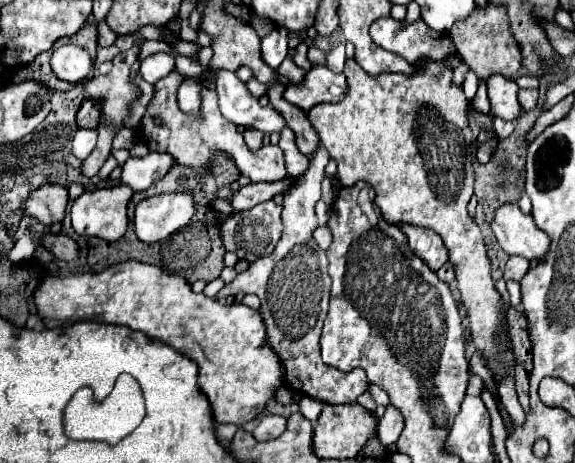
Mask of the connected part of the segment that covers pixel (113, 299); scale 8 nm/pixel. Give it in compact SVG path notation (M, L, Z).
M129 260L129 262L121 262L117 266L111 266L99 274L73 274L73 276L49 276L43 280L43 284L37 288L35 292L35 304L37 304L37 310L39 310L39 316L41 320L45 322L47 328L55 328L55 326L67 326L71 322L79 322L79 320L95 320L95 322L107 322L107 324L123 324L123 326L129 326L131 330L141 330L145 332L149 338L157 338L169 346L173 346L177 352L183 352L187 354L189 358L193 358L199 366L199 388L207 394L207 398L211 400L211 406L213 406L213 416L217 422L227 422L227 424L245 424L249 420L255 420L267 406L269 400L275 398L277 390L283 384L283 364L279 360L279 356L275 354L275 350L271 348L271 344L267 344L267 328L263 324L263 318L261 318L261 312L259 310L253 310L249 306L243 306L243 304L221 304L219 300L213 300L213 298L207 298L205 294L195 294L191 290L191 286L187 284L185 278L181 276L167 276L163 274L157 266L151 266L151 264L143 264L143 262L137 262L137 260Z

